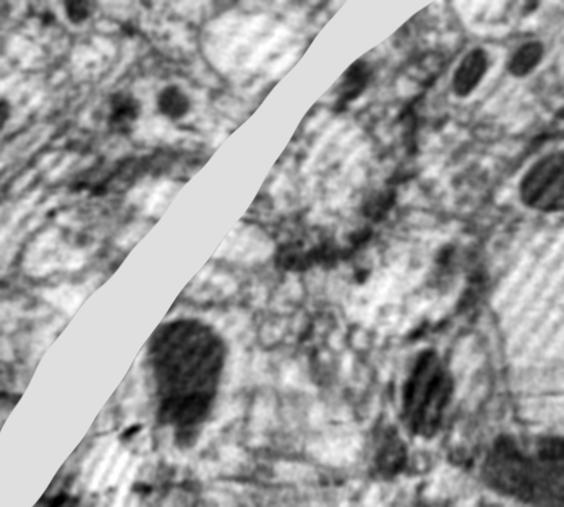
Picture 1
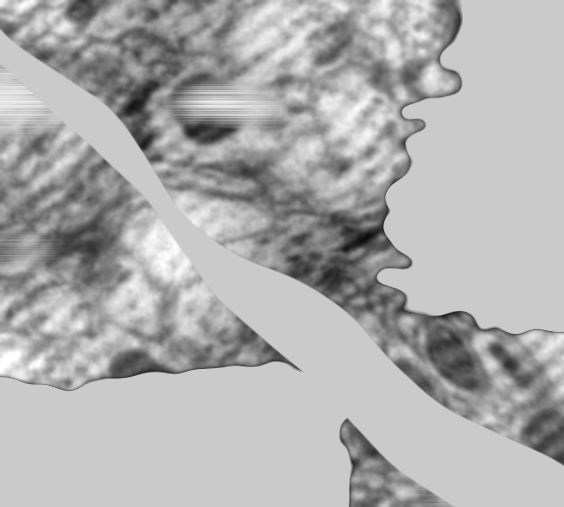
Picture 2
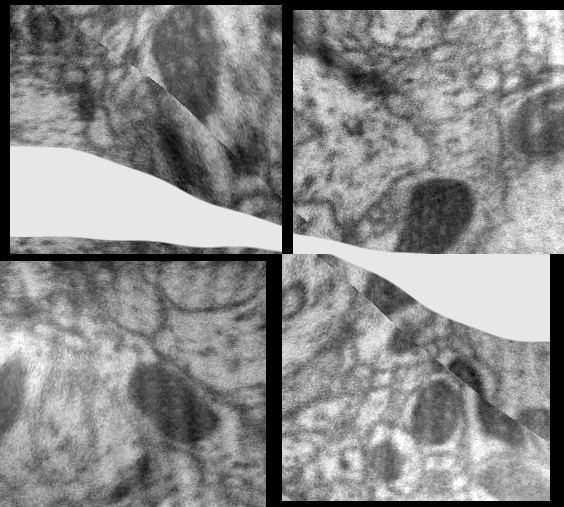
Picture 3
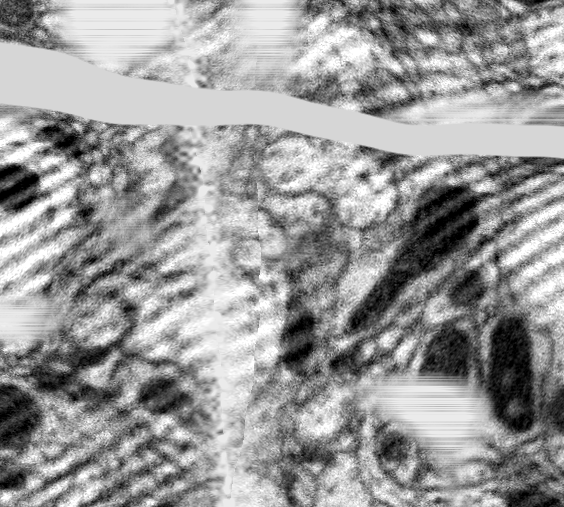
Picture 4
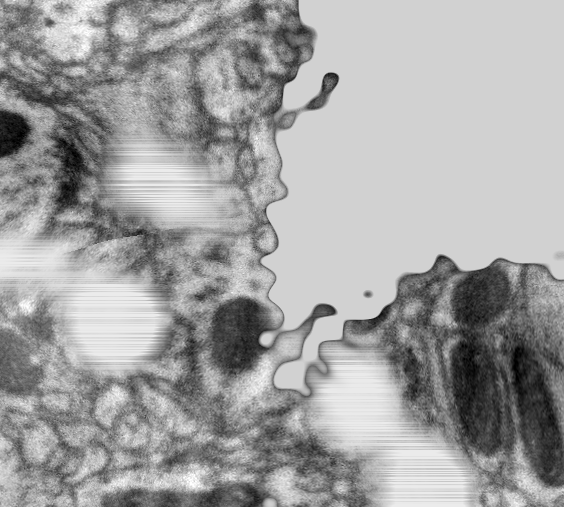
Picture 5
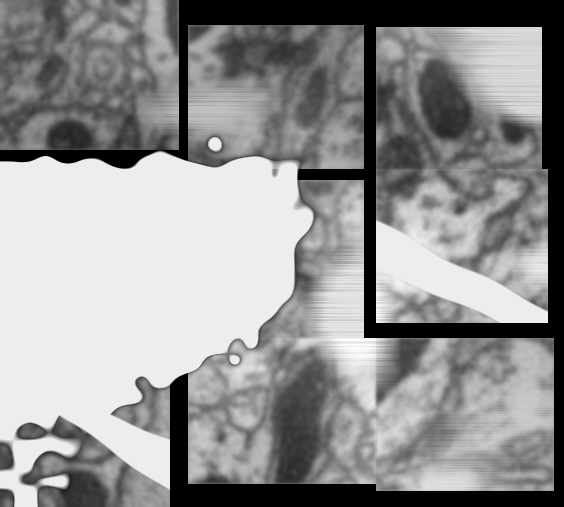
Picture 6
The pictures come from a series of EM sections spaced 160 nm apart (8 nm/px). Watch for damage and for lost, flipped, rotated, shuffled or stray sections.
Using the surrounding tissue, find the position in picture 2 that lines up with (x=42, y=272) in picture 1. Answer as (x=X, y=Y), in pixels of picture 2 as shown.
(x=59, y=330)

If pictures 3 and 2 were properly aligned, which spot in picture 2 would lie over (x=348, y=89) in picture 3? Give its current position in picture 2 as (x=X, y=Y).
(x=378, y=88)

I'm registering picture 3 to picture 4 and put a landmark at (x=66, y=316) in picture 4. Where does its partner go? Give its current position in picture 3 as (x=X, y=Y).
(x=90, y=290)

